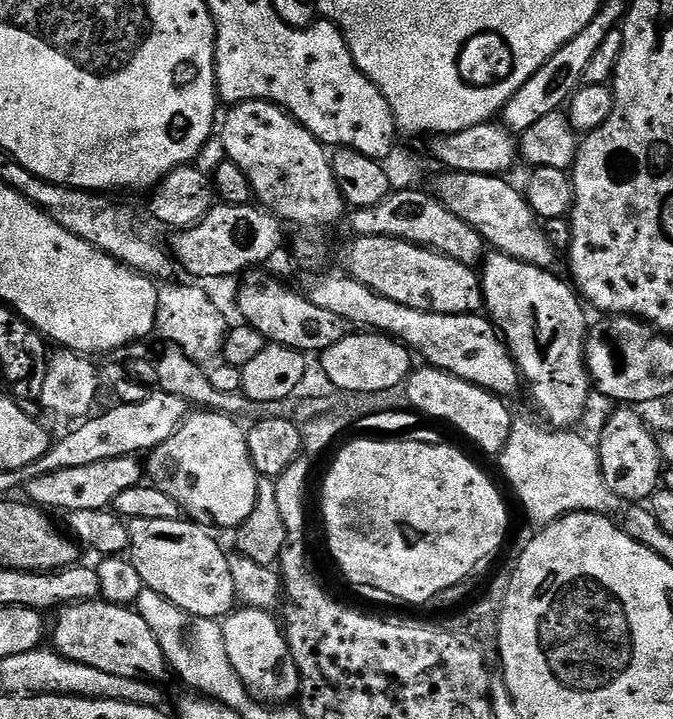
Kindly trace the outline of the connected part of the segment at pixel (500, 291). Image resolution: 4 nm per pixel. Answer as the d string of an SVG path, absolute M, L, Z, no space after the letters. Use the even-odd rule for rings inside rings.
M492 250L482 261L479 277L484 291L484 308L512 353L516 367L526 381L526 392L528 388L533 402L540 407L541 414L549 420L547 423L553 429L568 430L579 425L582 420L590 393L588 367L584 364L584 338L590 327L590 320L584 317L585 305L575 287L567 279L559 280L554 273L555 271L547 268L539 268Z

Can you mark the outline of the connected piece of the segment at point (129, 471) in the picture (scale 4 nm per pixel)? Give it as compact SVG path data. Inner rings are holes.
M135 456L94 462L94 466L77 466L74 470L58 470L54 474L42 474L40 478L27 481L27 499L45 510L57 508L61 514L78 510L111 509L114 498L118 498L122 490L130 490L130 486L141 483L145 476L145 469Z

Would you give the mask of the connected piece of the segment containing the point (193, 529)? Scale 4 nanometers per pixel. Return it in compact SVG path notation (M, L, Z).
M181 518L174 522L134 520L128 524L128 551L134 570L142 574L142 582L149 593L157 592L176 608L216 620L237 607L234 578L230 578L229 553L201 525Z

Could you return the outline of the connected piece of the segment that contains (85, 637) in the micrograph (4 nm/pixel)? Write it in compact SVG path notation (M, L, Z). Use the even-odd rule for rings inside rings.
M102 599L69 604L55 613L56 625L50 628L51 647L61 656L79 664L94 666L94 670L103 670L105 674L160 682L164 668L166 672L160 637L157 629L152 629L136 610L123 604L108 604Z

